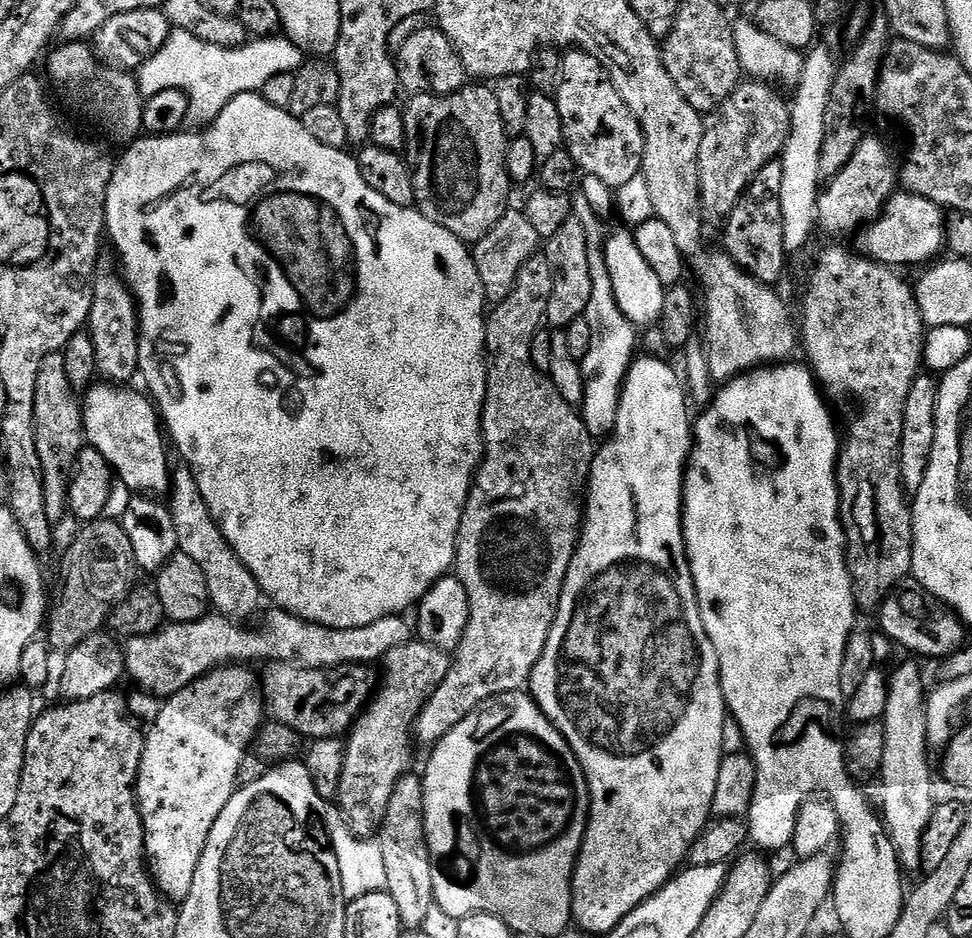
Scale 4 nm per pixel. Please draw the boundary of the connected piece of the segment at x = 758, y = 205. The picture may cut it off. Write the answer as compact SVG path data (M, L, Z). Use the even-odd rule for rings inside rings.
M780 160L770 161L752 179L752 185L740 197L734 210L726 218L724 244L729 256L743 272L769 286L779 285L784 276L783 228L781 209L782 166Z

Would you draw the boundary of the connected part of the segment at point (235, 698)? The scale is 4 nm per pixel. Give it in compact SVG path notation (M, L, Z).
M239 663L235 664L226 664L222 668L216 668L213 672L207 672L202 678L198 678L194 682L190 682L190 686L186 686L182 690L178 690L175 692L173 696L167 697L161 703L160 706L160 713L158 714L158 718L156 721L151 725L152 729L147 729L145 738L144 738L144 753L142 754L142 762L140 763L140 769L138 770L138 778L136 779L136 803L140 805L140 817L142 818L142 822L144 823L144 851L146 853L147 859L151 861L150 864L150 871L152 874L152 879L160 893L161 896L168 897L169 900L173 902L182 902L184 899L188 897L190 894L190 886L194 886L194 874L198 870L198 862L202 858L202 854L206 850L206 842L208 841L208 835L210 834L210 830L214 826L214 822L218 822L218 814L222 814L222 810L226 810L226 802L230 802L230 798L234 793L236 793L236 789L238 787L238 770L240 769L240 763L242 762L242 758L246 754L246 750L252 744L252 739L256 736L256 731L260 729L260 725L265 723L266 720L266 713L264 711L263 703L257 695L258 692L258 676L257 673L254 671L251 672L251 667L248 666L241 666Z

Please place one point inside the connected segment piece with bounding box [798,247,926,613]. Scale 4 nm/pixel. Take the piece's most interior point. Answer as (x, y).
(864, 336)

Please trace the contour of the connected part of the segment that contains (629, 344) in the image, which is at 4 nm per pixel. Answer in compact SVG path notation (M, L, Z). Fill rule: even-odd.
M583 192L573 195L572 199L573 217L578 218L584 226L588 247L588 265L592 277L592 295L590 304L586 308L583 317L588 322L591 330L590 348L581 360L584 382L584 403L581 405L581 413L588 432L594 438L606 438L616 428L618 406L620 396L623 392L624 380L628 376L636 353L635 325L626 319L621 308L614 298L613 280L610 278L609 267L606 266L605 254L603 252L606 231L604 232L596 213L586 201Z

